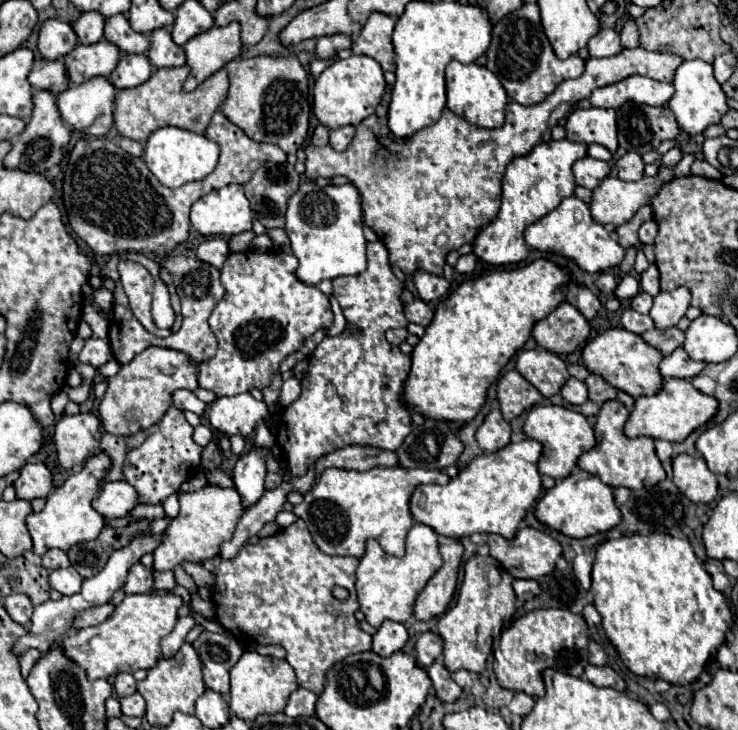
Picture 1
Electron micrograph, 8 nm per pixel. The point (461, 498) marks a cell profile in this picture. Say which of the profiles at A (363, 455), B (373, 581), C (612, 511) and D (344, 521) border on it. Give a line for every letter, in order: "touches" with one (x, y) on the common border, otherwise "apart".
A: apart
B: touches (429, 527)
C: touches (538, 499)
D: touches (420, 485)

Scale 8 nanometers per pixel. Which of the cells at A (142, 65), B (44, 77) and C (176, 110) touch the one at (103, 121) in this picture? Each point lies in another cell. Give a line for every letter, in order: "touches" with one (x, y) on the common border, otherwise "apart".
A: touches (112, 83)
B: touches (64, 89)
C: touches (114, 109)

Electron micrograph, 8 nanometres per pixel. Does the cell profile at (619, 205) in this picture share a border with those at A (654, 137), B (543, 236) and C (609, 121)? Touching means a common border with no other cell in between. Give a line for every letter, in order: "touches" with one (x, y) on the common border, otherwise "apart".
A: apart
B: touches (594, 219)
C: apart

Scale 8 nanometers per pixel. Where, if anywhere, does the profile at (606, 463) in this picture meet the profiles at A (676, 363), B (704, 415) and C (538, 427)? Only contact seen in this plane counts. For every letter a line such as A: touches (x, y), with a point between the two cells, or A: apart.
A: apart
B: touches (637, 436)
C: touches (588, 449)

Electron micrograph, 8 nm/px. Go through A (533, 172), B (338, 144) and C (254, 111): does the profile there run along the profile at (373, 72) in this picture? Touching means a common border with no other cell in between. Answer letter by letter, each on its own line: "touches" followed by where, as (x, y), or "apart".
A: apart
B: touches (343, 125)
C: touches (310, 101)

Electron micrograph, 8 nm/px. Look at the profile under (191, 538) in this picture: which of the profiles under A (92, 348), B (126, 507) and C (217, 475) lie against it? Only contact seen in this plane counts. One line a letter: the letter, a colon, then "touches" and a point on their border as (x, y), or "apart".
A: apart
B: apart
C: touches (220, 485)

